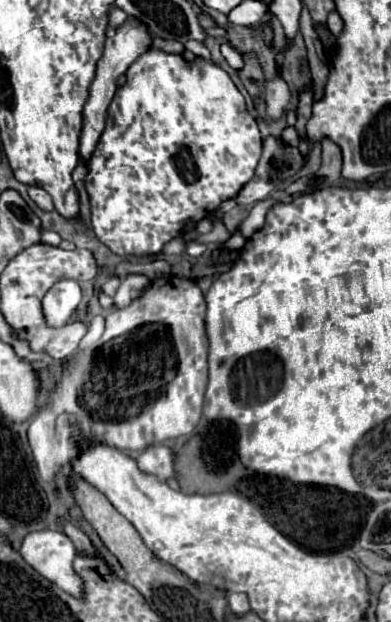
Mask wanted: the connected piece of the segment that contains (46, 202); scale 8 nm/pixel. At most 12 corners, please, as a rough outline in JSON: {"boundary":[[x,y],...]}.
{"boundary":[[38,186],[28,194],[44,212],[54,210],[52,196]]}

